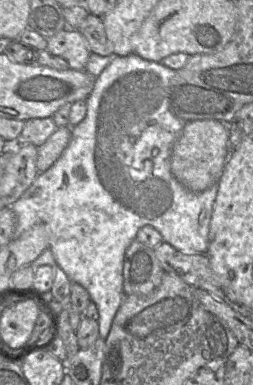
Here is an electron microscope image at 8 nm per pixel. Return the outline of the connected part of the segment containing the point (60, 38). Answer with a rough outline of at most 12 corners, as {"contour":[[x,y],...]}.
{"contour":[[77,29],[47,39],[48,52],[85,70],[91,50]]}

